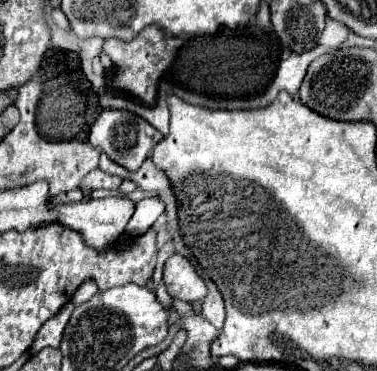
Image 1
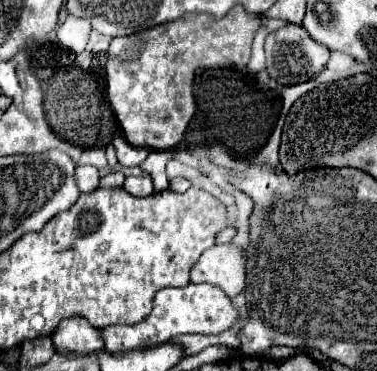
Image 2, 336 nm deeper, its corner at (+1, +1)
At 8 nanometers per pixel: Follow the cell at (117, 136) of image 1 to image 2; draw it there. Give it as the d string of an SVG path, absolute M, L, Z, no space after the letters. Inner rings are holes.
M117 135L113 139L113 147L117 151L117 159L121 165L125 167L133 167L133 165L141 165L147 155L149 155L149 149L147 147L133 147L125 137Z

